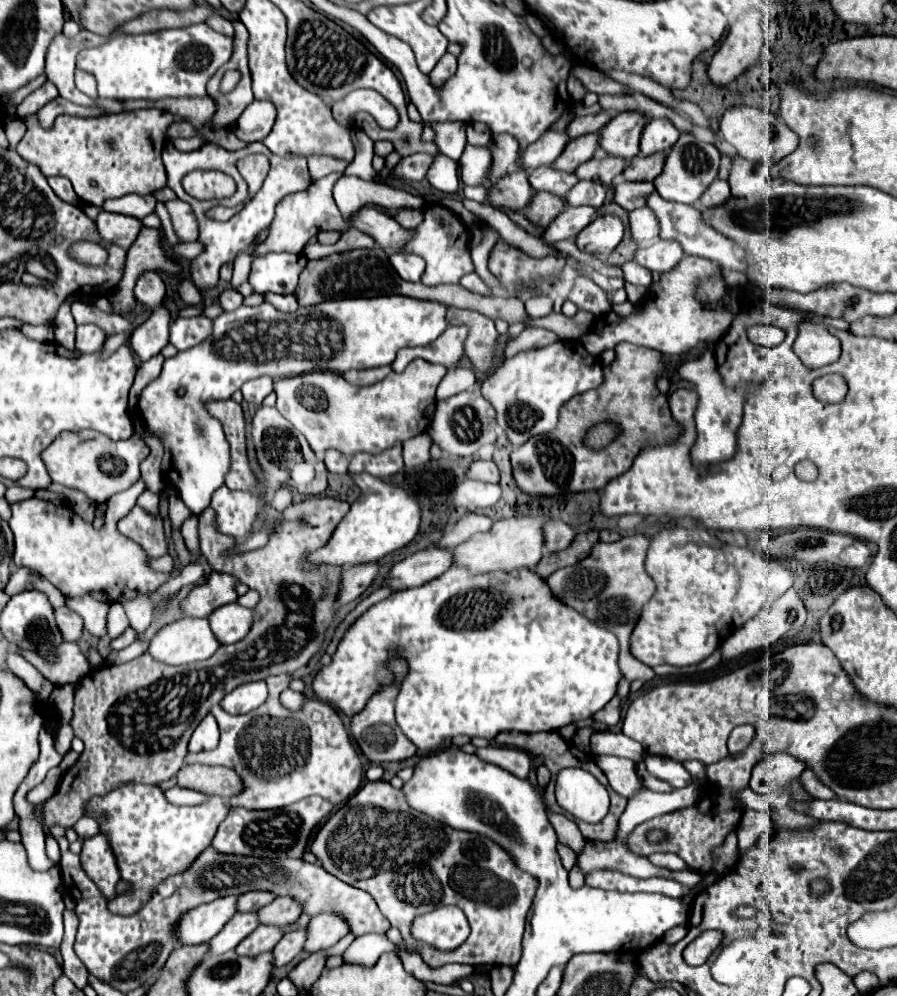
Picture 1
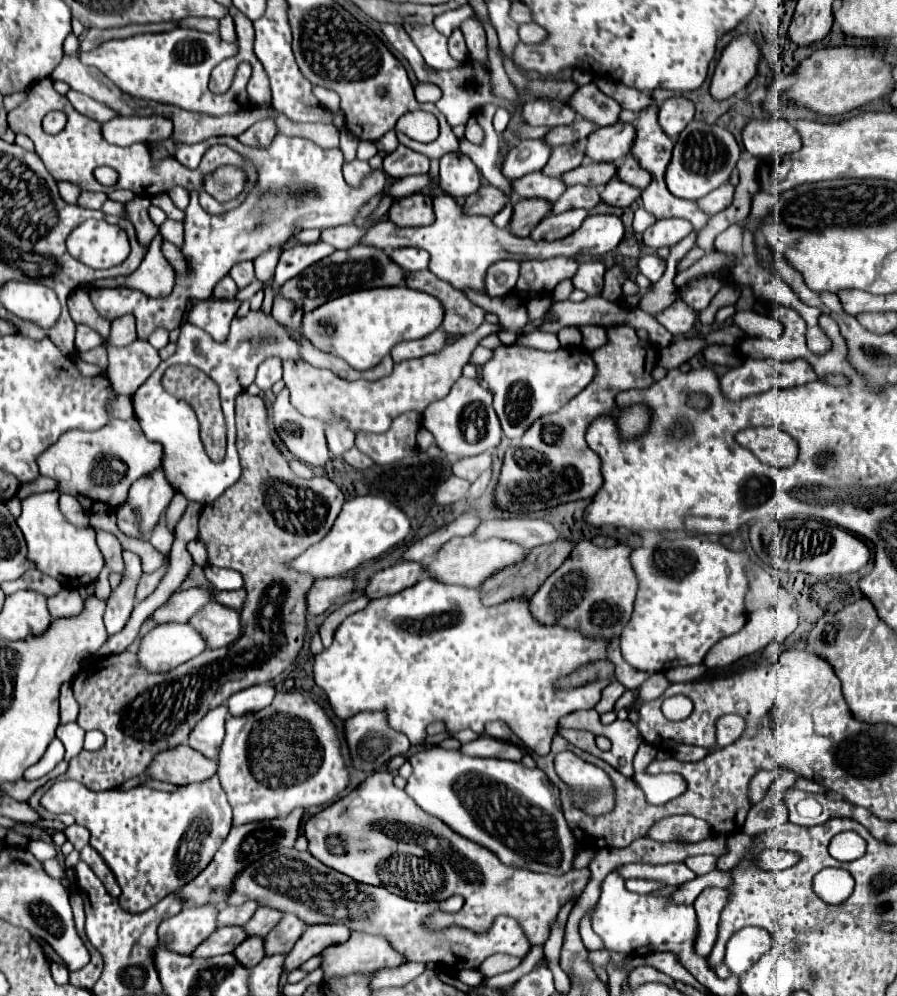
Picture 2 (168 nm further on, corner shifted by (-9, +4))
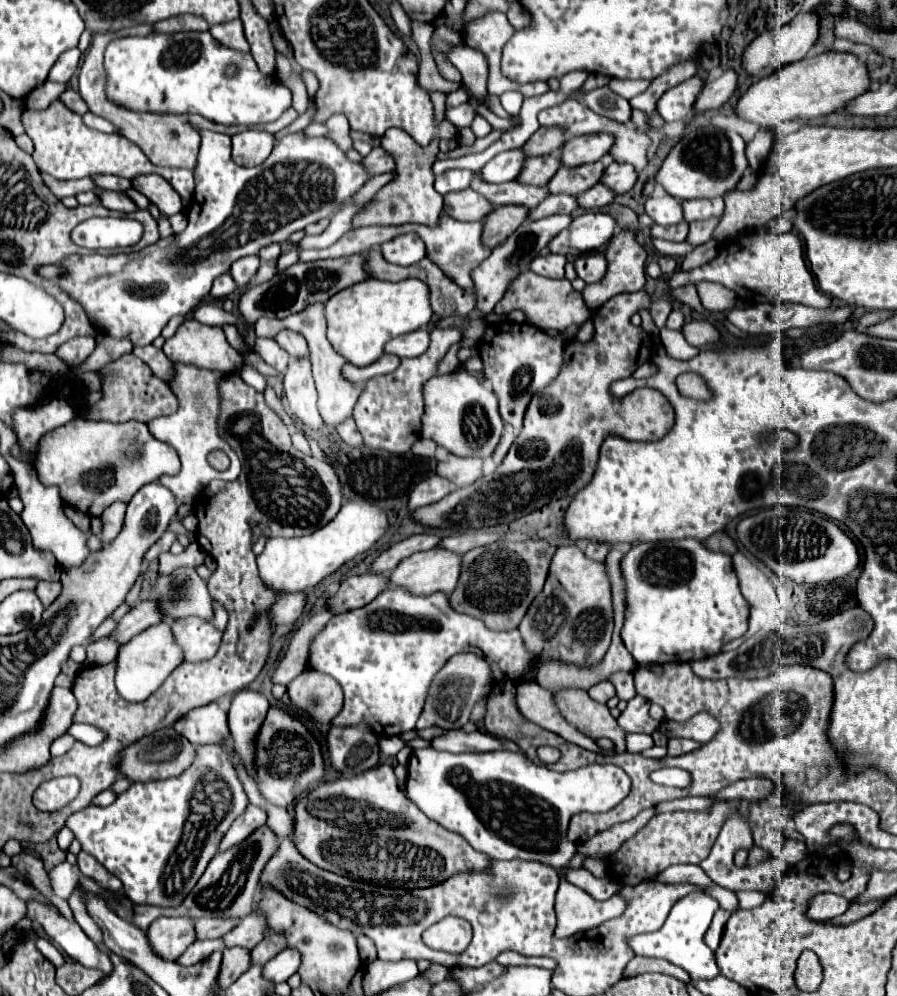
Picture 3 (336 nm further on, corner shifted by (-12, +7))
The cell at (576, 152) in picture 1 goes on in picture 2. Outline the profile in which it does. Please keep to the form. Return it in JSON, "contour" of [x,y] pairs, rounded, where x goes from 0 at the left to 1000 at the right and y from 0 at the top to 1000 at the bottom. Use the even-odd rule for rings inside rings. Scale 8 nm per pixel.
{"contour":[[[641,142],[639,146],[623,146],[616,150],[616,156],[612,164],[605,168],[605,172],[608,176],[625,178],[628,174],[645,168],[650,160],[652,160],[652,142]]]}

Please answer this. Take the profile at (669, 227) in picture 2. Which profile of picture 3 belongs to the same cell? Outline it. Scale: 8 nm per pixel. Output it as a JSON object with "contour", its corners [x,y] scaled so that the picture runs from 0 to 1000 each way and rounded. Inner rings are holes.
{"contour":[[[745,195],[725,197],[720,201],[720,205],[718,205],[718,211],[731,225],[738,225],[738,227],[756,225],[756,223],[763,221],[758,203],[754,199],[749,199],[749,197],[745,197]]]}

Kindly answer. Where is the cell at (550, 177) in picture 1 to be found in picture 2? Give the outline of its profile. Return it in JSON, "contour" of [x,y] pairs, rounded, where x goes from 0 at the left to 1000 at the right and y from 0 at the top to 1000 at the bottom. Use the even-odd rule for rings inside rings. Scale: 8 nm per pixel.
{"contour":[[[603,172],[590,174],[572,184],[572,192],[583,200],[603,198],[610,202],[621,202],[630,190],[632,190],[632,186],[628,184],[625,178],[612,178]]]}

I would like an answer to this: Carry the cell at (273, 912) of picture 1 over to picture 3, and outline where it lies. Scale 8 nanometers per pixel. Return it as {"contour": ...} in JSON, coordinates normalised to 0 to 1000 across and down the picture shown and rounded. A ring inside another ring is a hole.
{"contour":[[[276,918],[272,924],[268,924],[268,928],[263,928],[254,938],[247,940],[247,946],[252,952],[274,952],[281,954],[292,942],[297,940],[297,932],[294,932],[294,922],[290,918]]]}

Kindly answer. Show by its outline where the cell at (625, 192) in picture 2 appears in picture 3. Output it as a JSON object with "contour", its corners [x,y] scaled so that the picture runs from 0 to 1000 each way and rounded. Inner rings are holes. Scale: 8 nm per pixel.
{"contour":[[[662,185],[662,189],[656,189],[644,197],[647,209],[671,209],[685,201],[685,195],[680,189],[673,189],[673,185]]]}

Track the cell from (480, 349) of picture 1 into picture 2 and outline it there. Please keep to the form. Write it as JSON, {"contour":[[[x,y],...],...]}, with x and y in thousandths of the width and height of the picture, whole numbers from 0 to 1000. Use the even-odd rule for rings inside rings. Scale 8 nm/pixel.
{"contour":[[[476,270],[465,272],[465,274],[456,274],[456,284],[452,284],[452,286],[456,286],[458,290],[478,294],[494,304],[494,308],[496,308],[494,330],[501,336],[514,338],[514,336],[527,334],[541,322],[541,316],[543,316],[541,310],[525,304],[516,292],[501,288],[501,284],[487,280]]]}

